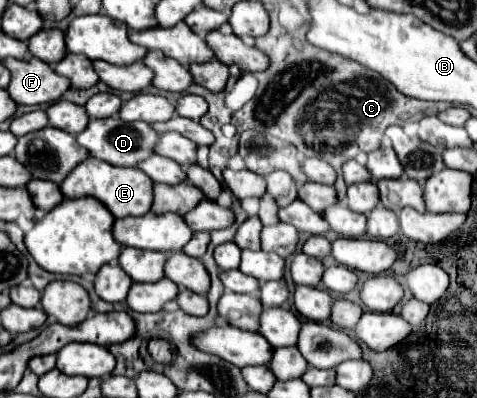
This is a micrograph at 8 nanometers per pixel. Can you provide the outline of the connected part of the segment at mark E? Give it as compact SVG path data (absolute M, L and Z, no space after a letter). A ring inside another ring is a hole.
M95 157L81 161L59 185L61 193L69 199L77 199L77 197L95 197L99 199L115 217L127 217L127 215L145 215L151 209L151 199L153 199L153 191L151 191L153 181L147 179L147 175L143 175L143 171L139 171L137 167L115 167L109 165L105 161L99 161Z

